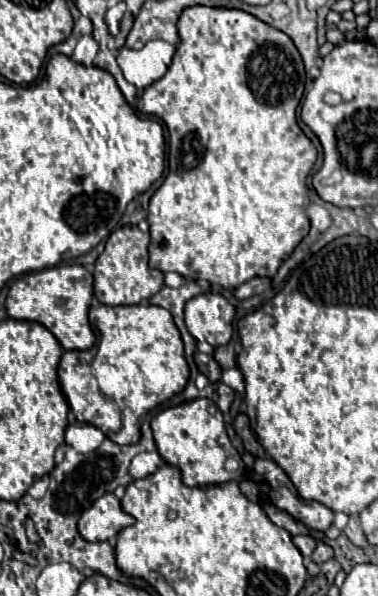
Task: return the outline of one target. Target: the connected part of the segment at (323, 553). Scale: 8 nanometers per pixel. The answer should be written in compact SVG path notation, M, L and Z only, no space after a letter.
M317 542L317 548L313 550L313 556L311 558L313 558L313 562L323 564L323 562L327 562L327 560L333 558L333 550L325 542Z

